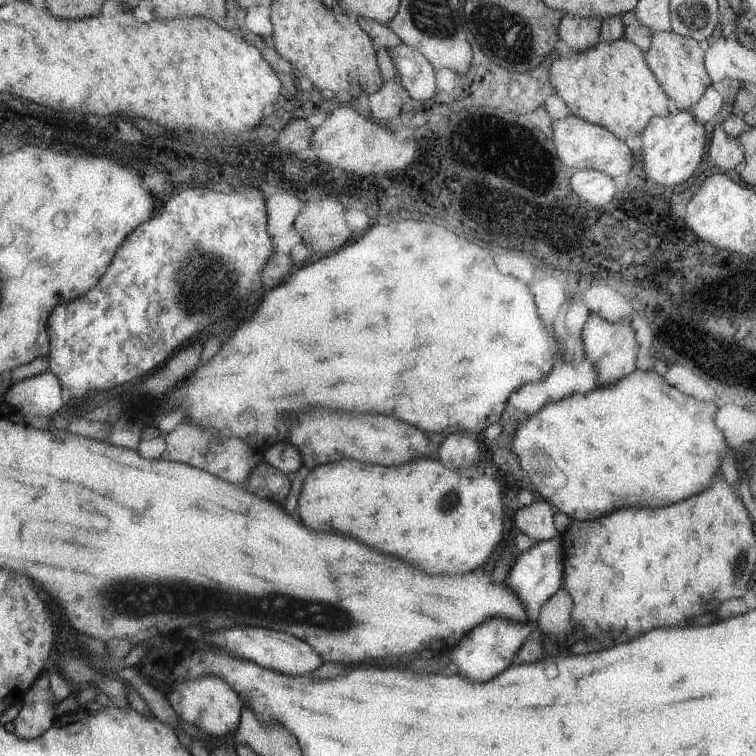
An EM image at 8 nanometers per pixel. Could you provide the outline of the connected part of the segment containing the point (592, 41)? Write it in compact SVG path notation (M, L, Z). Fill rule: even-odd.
M564 14L560 20L558 38L565 42L568 53L583 52L600 41L601 23L599 17L583 18Z

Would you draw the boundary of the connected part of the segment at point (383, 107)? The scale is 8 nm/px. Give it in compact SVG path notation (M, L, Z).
M389 80L368 96L367 104L370 113L377 120L389 120L395 118L401 110L406 92L397 82Z

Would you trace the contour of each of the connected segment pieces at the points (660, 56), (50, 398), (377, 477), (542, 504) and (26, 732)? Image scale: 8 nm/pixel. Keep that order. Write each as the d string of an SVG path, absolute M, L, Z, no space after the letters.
M672 30L659 31L650 37L650 47L646 53L648 66L665 94L669 95L669 100L674 102L675 111L690 111L709 86L709 76L703 68L703 50L696 39L675 34Z
M51 370L15 383L5 394L5 400L24 415L51 417L66 403L67 393L62 380Z
M339 460L333 464L323 464L313 468L307 478L303 480L301 486L301 494L297 500L297 508L299 508L299 518L301 522L305 522L305 526L309 526L309 530L317 530L317 532L341 532L347 534L351 538L357 538L357 542L365 542L365 546L373 546L375 550L381 550L383 554L389 554L393 558L401 558L403 562L409 562L411 566L415 564L417 568L425 570L425 574L461 574L461 572L471 572L477 566L481 566L485 562L485 558L493 552L493 548L497 546L497 542L501 540L503 534L503 505L501 502L501 484L497 480L493 480L488 475L478 472L476 466L467 467L466 469L447 470L445 466L441 466L435 460L413 460L409 464L401 464L397 468L381 468L381 466L369 466L369 464L361 464L361 462L349 462L349 460Z
M541 499L533 501L530 505L523 505L519 507L511 516L512 529L526 534L529 538L536 541L544 541L553 537L559 536L559 533L555 531L553 525L553 519L551 517L555 513L553 507L547 502Z
M47 672L35 681L25 695L23 708L13 720L15 734L22 739L36 739L53 726L57 717L57 707L53 708L51 677Z

